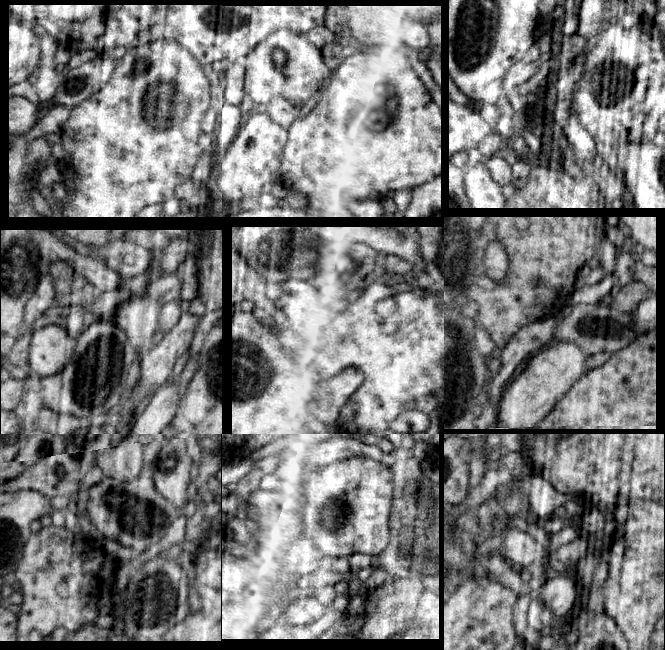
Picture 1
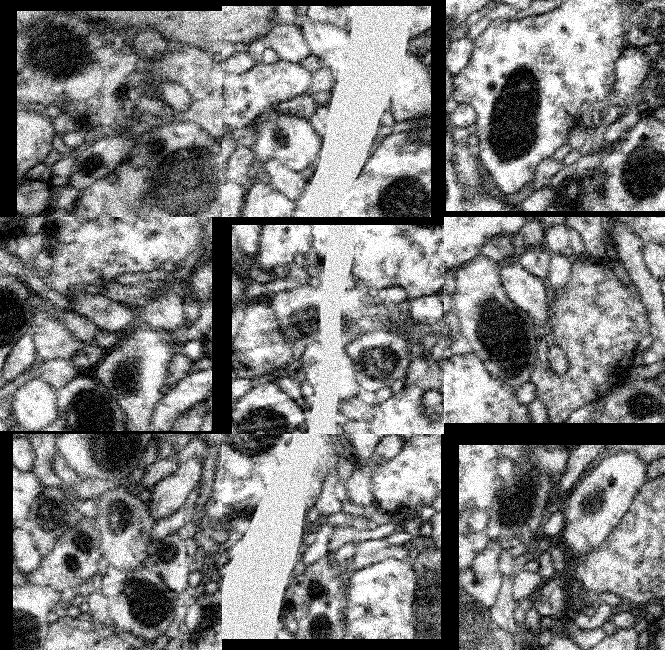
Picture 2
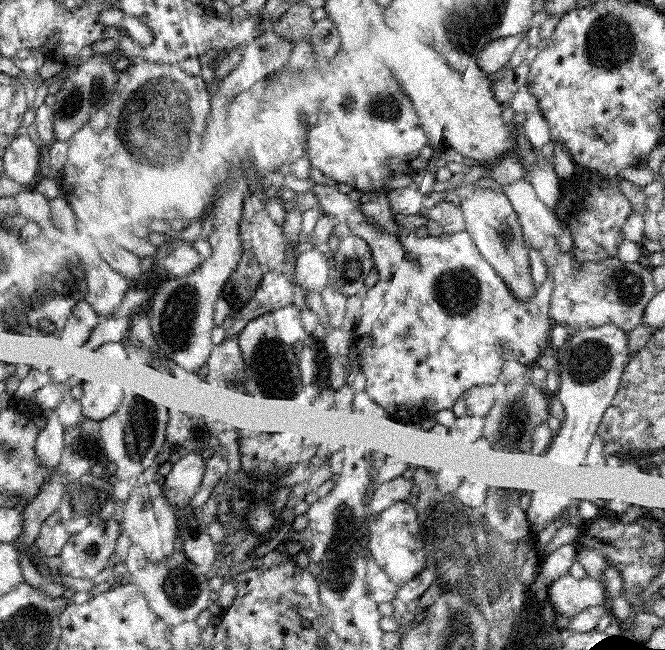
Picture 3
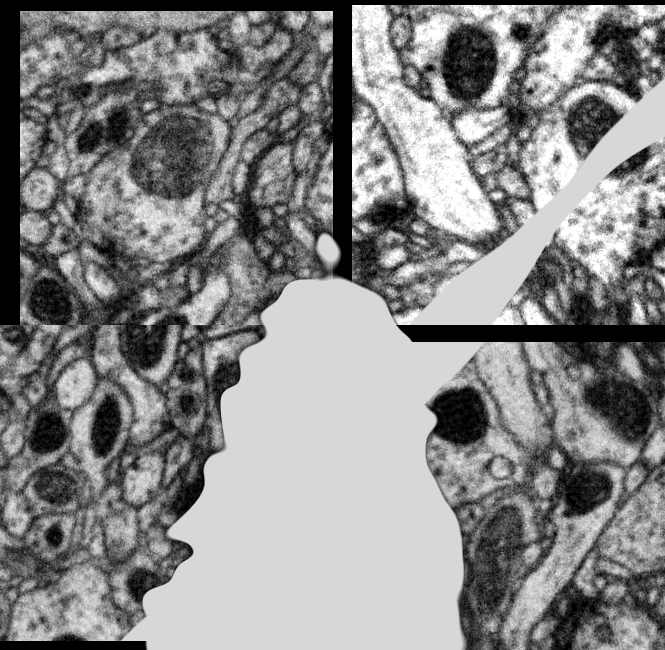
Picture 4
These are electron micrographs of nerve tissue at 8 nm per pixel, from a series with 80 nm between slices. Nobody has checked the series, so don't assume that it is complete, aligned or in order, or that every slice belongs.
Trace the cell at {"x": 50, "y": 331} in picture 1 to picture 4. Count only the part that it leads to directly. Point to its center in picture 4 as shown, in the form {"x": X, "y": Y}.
{"x": 77, "y": 384}

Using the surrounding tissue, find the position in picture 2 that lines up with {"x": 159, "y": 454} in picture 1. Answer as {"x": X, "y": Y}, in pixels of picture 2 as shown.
{"x": 158, "y": 539}

